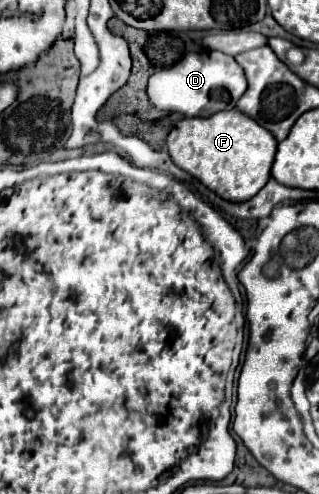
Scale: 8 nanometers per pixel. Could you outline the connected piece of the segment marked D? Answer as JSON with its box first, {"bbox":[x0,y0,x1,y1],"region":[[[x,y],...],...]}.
{"bbox":[148,52,246,116],"region":[[[190,52],[172,68],[164,68],[150,76],[148,80],[148,98],[158,110],[168,110],[168,112],[178,112],[184,116],[214,116],[216,112],[222,110],[232,110],[238,102],[238,98],[246,90],[246,76],[244,70],[238,66],[238,62],[222,52]]]}

